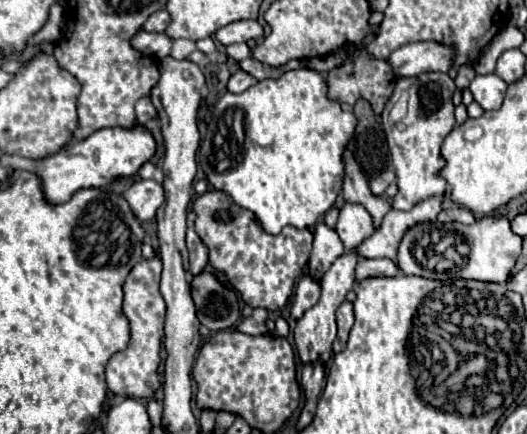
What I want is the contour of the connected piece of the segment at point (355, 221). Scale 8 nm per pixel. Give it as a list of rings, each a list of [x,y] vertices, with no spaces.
[[[344,203],[336,223],[336,231],[348,251],[356,249],[366,237],[374,233],[372,215],[360,203]]]

